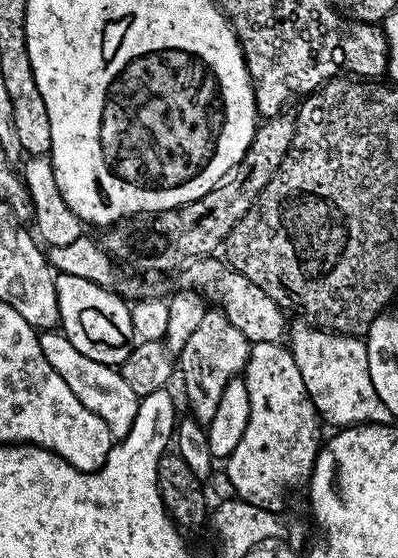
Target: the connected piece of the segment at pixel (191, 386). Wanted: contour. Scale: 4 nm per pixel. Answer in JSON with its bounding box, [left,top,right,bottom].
[179,308,251,424]

